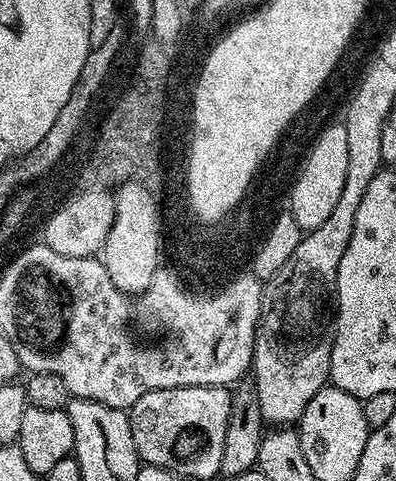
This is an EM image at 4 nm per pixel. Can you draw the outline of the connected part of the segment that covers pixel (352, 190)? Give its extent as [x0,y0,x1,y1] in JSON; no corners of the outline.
[251,167,376,428]

